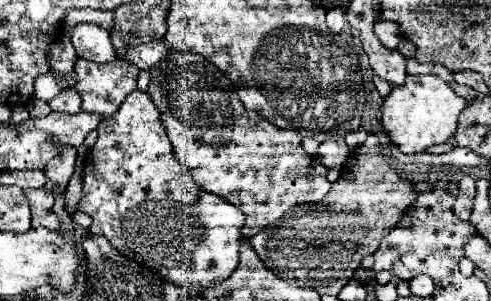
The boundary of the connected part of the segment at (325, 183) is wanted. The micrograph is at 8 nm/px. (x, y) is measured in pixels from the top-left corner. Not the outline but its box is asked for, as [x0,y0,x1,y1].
[147,48,331,238]

